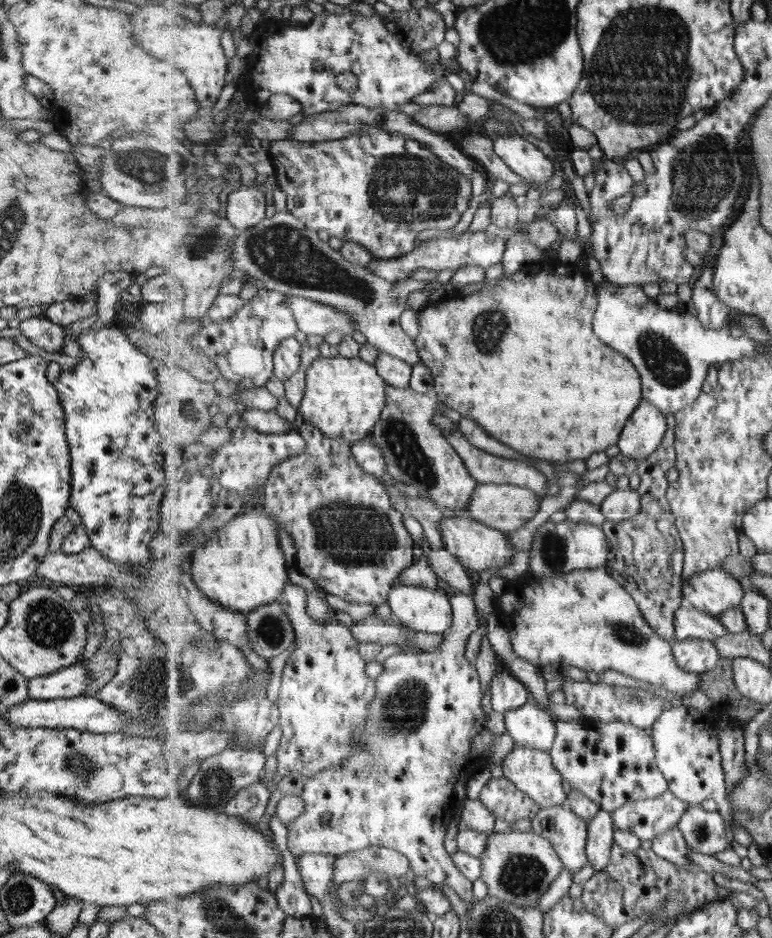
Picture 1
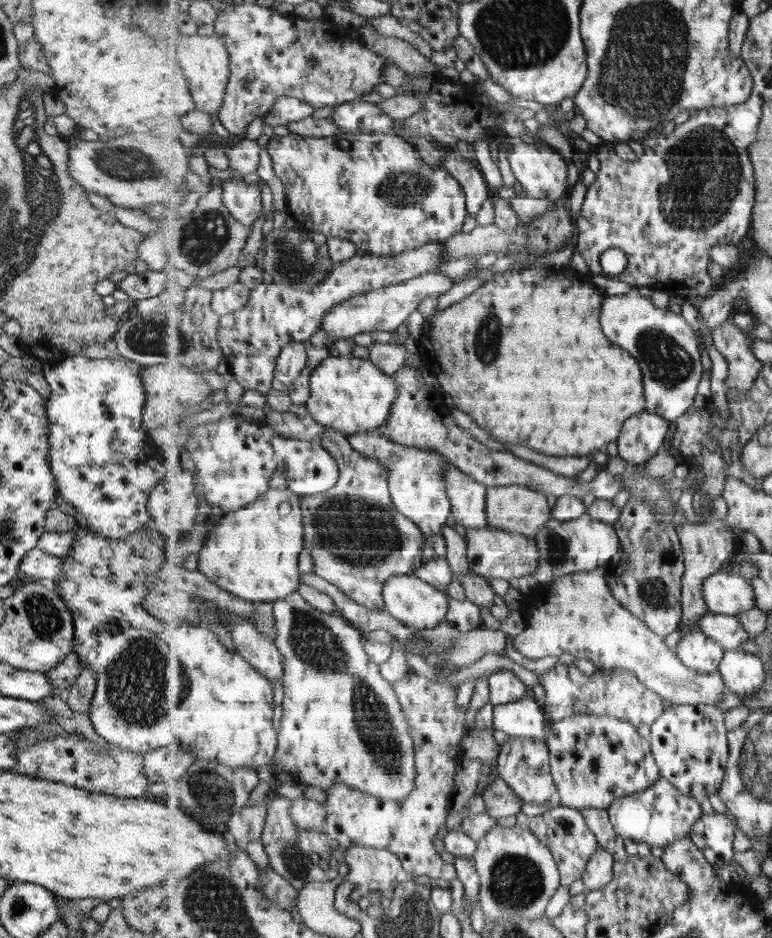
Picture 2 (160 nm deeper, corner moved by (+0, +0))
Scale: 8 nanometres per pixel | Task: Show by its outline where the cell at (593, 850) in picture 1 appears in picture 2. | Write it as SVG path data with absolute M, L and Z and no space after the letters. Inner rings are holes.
M599 845L599 851L591 857L583 875L585 892L601 892L614 880L614 862L613 855Z

